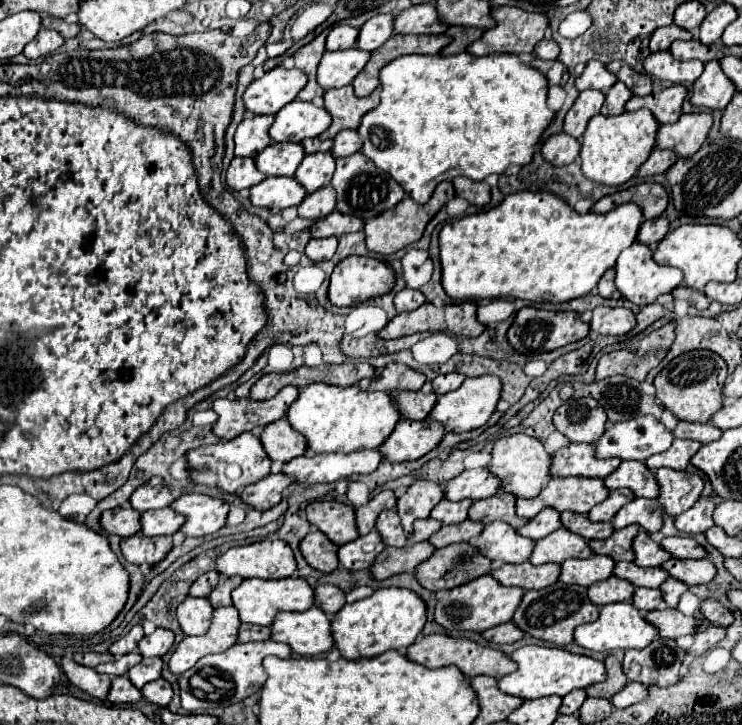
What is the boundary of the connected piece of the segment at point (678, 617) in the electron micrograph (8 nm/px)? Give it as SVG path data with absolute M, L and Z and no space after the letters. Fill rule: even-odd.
M663 608L663 610L653 610L645 614L647 622L653 624L659 630L661 638L677 640L679 636L685 634L695 634L699 620L693 616L685 616L675 608Z

